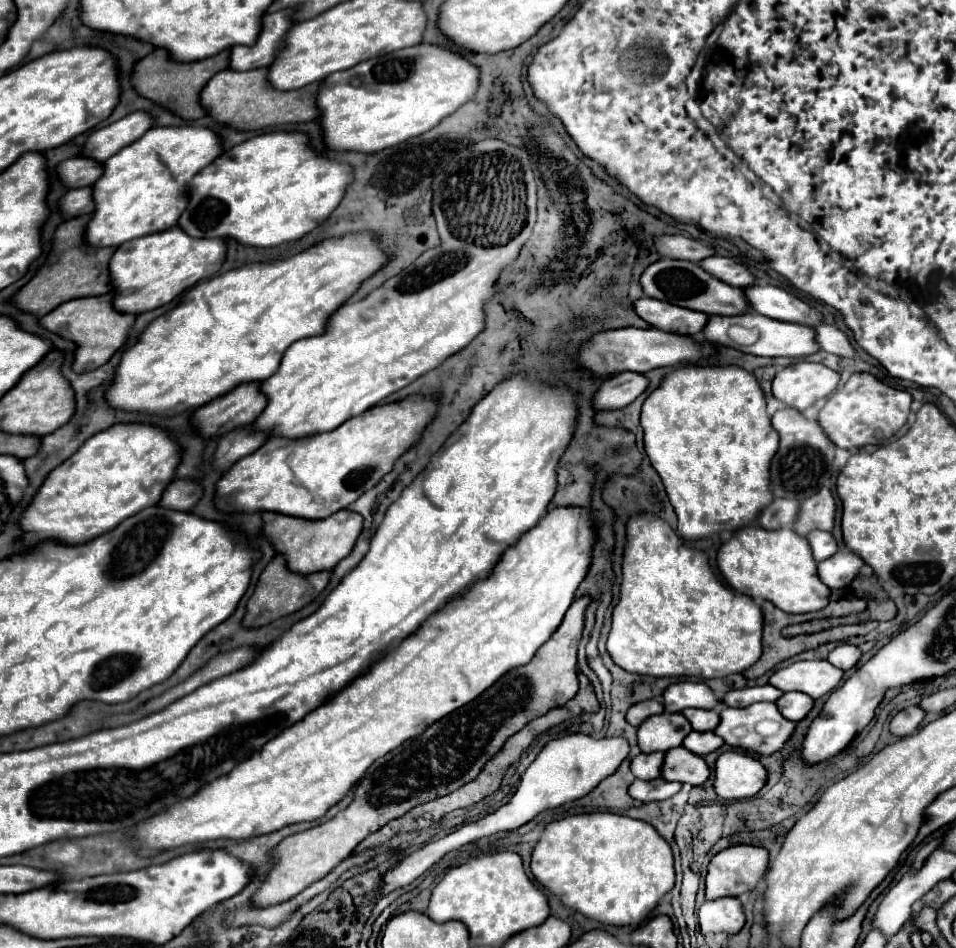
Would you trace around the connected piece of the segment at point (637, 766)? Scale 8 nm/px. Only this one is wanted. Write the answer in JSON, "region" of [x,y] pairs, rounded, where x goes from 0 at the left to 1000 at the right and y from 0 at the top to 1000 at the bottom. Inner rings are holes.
{"region":[[[683,793],[683,795],[668,795],[660,802],[660,814],[668,823],[683,823],[691,819],[691,808],[694,808],[694,793]]]}

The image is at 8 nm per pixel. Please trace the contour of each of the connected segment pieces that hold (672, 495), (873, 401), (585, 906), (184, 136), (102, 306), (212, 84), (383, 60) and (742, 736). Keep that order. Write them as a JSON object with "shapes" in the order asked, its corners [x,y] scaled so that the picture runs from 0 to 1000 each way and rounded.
{"shapes":[[[[712,386],[700,392],[675,420],[671,449],[675,456],[675,477],[694,506],[700,530],[710,546],[714,570],[740,568],[756,559],[769,561],[788,553],[794,540],[806,532],[804,489],[813,477],[815,462],[800,432],[800,416],[786,392],[773,386]]],[[[903,392],[892,395],[888,403],[865,422],[865,426],[857,435],[857,447],[863,454],[863,458],[873,466],[873,470],[892,475],[913,470],[932,462],[949,445],[951,428],[953,418],[949,414],[936,411],[919,403],[915,397]]],[[[639,857],[597,859],[572,869],[558,895],[555,920],[570,937],[583,943],[591,956],[631,975],[645,977],[673,975],[689,947],[694,947],[706,932],[702,892],[691,884],[691,880],[687,880],[687,876],[677,867],[666,867]]],[[[202,133],[158,135],[143,150],[139,150],[139,152],[131,154],[131,158],[118,162],[118,167],[114,167],[114,171],[108,171],[110,184],[106,184],[106,188],[95,198],[99,224],[97,224],[95,232],[91,234],[89,255],[93,255],[93,259],[99,259],[99,262],[122,262],[129,255],[181,241],[198,213],[196,196],[198,196],[200,188],[208,179],[219,175],[219,171],[223,171],[229,162],[231,162],[231,148],[219,135],[202,135]]],[[[116,308],[110,312],[93,312],[93,314],[72,316],[41,338],[41,342],[47,348],[78,361],[81,369],[78,369],[78,380],[76,380],[74,390],[81,395],[95,392],[95,390],[108,386],[131,363],[133,350],[139,344],[139,340],[141,340],[139,331],[124,331],[118,325]]],[[[271,72],[271,74],[260,74],[260,76],[246,76],[246,74],[233,74],[233,76],[229,76],[229,78],[225,78],[219,86],[217,86],[217,91],[210,95],[210,112],[217,116],[217,120],[223,124],[223,127],[227,127],[229,131],[233,131],[233,133],[242,133],[242,135],[246,135],[246,137],[252,137],[252,139],[258,139],[258,137],[273,137],[273,135],[283,135],[283,133],[296,133],[296,131],[315,131],[315,129],[323,129],[323,127],[327,127],[327,124],[332,124],[332,112],[329,112],[329,99],[332,99],[332,91],[334,91],[334,86],[329,86],[329,89],[323,89],[323,91],[319,91],[319,93],[315,93],[315,95],[304,95],[304,97],[292,97],[292,95],[288,95],[288,93],[283,93],[283,89],[279,86],[279,72]]],[[[434,46],[396,61],[382,63],[367,74],[348,76],[336,86],[336,99],[332,99],[332,112],[336,112],[334,133],[338,137],[338,150],[344,158],[350,160],[367,158],[388,162],[401,156],[409,156],[457,133],[463,124],[495,103],[499,89],[501,74],[497,70],[493,70],[480,57],[453,46]]],[[[792,741],[781,747],[754,747],[752,753],[754,753],[754,762],[748,774],[754,776],[767,789],[786,791],[792,795],[809,795],[817,791],[817,787],[823,783],[823,778],[829,774],[832,768],[832,762],[819,757],[809,741]]]]}

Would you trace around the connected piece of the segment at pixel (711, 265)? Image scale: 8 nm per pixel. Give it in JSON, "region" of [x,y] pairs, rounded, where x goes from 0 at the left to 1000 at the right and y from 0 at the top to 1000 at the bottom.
{"region":[[[746,270],[746,272],[737,272],[737,276],[729,276],[729,278],[737,281],[737,285],[742,285],[748,293],[754,293],[756,297],[763,297],[763,302],[781,304],[781,302],[788,300],[786,287],[765,272]]]}

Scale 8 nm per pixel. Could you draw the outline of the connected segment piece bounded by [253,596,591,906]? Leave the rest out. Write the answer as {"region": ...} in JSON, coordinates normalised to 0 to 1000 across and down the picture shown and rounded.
{"region":[[[610,629],[595,639],[587,660],[562,686],[560,694],[553,700],[530,709],[499,738],[451,764],[438,778],[426,783],[426,789],[422,789],[419,795],[415,795],[407,806],[382,819],[376,825],[365,852],[357,854],[350,863],[338,869],[300,882],[286,897],[286,901],[290,903],[290,911],[275,928],[273,937],[267,941],[265,951],[269,956],[283,956],[306,947],[306,943],[313,943],[325,930],[332,930],[336,924],[344,922],[359,905],[363,905],[373,895],[380,884],[384,884],[388,878],[394,878],[407,865],[422,861],[436,848],[468,840],[470,835],[497,823],[507,804],[512,804],[512,800],[516,800],[516,795],[524,791],[532,776],[537,776],[549,764],[568,755],[576,747],[583,747],[597,738],[606,726],[604,681],[610,665],[610,646],[616,635],[618,631]]]}

